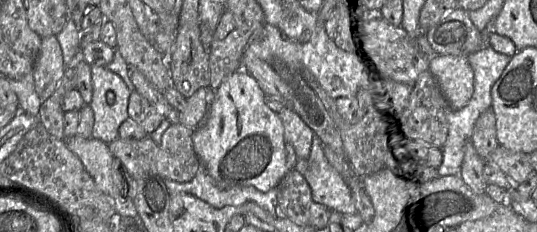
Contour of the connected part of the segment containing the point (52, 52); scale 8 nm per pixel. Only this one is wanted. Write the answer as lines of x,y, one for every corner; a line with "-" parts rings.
52,35
43,38
32,71
35,91
42,102
52,96
64,73
63,54
57,37

